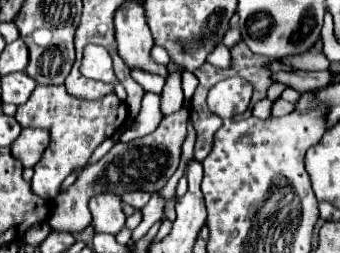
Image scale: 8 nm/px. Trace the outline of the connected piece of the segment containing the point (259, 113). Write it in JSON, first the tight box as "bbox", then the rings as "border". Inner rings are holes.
{"bbox":[254,99,272,119],"border":[[[268,99],[258,101],[258,103],[254,105],[254,115],[256,115],[258,119],[270,119],[270,117],[272,117],[272,101],[268,101]]]}

